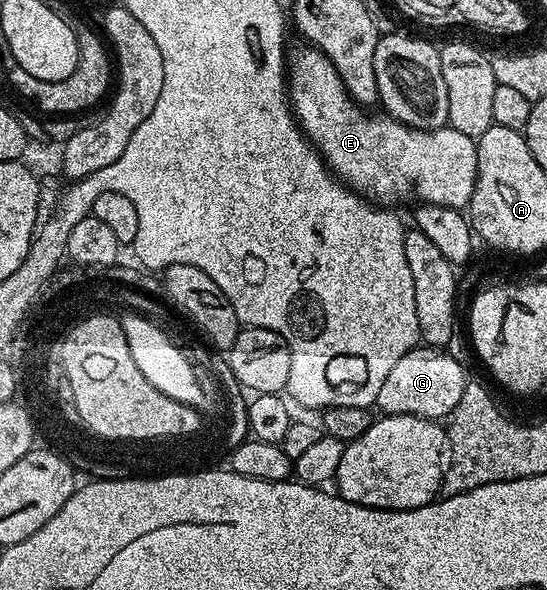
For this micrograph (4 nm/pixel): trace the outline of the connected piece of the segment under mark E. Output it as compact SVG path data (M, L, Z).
M310 44L300 45L295 55L290 55L285 70L287 93L291 112L308 142L319 152L328 171L348 190L375 204L403 202L406 198L429 206L444 206L450 210L462 211L470 207L473 188L477 180L477 142L457 132L452 126L440 130L422 130L398 122L386 112L366 114L364 107L351 97L347 85L341 80L337 68L325 55Z

